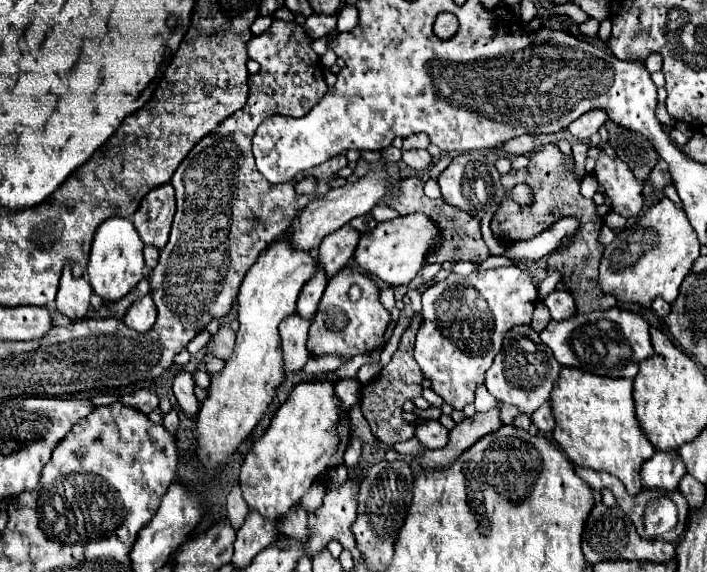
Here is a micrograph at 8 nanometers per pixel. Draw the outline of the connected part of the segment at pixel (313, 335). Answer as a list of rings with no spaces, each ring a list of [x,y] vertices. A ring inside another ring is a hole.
[[[343,268],[329,280],[327,290],[319,302],[319,308],[311,322],[307,350],[311,356],[333,354],[333,356],[341,356],[343,360],[349,362],[357,354],[381,350],[387,344],[385,332],[387,332],[389,324],[391,324],[391,314],[379,302],[379,286],[369,276],[365,276],[357,270],[351,270],[351,268]],[[353,284],[359,284],[363,290],[363,296],[359,302],[349,300],[347,292]]]

